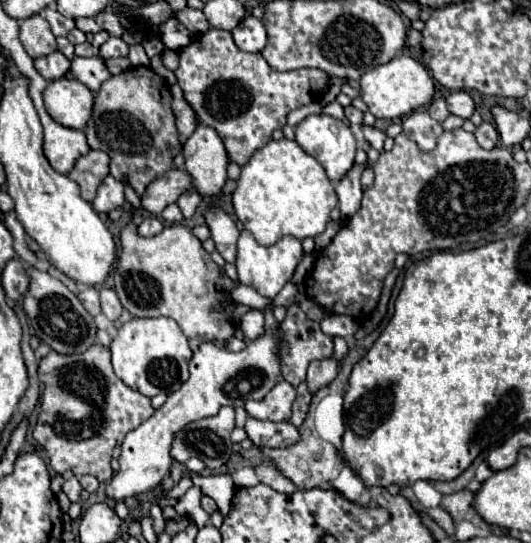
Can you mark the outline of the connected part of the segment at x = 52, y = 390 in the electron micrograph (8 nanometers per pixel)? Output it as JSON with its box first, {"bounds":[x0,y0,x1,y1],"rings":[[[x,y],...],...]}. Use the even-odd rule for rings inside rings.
{"bounds":[33,343,155,483],"rings":[[[99,343],[83,355],[55,355],[51,351],[39,363],[39,381],[45,389],[33,437],[47,449],[51,467],[57,473],[71,469],[75,475],[93,475],[99,483],[107,483],[113,475],[111,453],[115,445],[155,411],[149,397],[127,387],[113,373],[111,353]]]}

